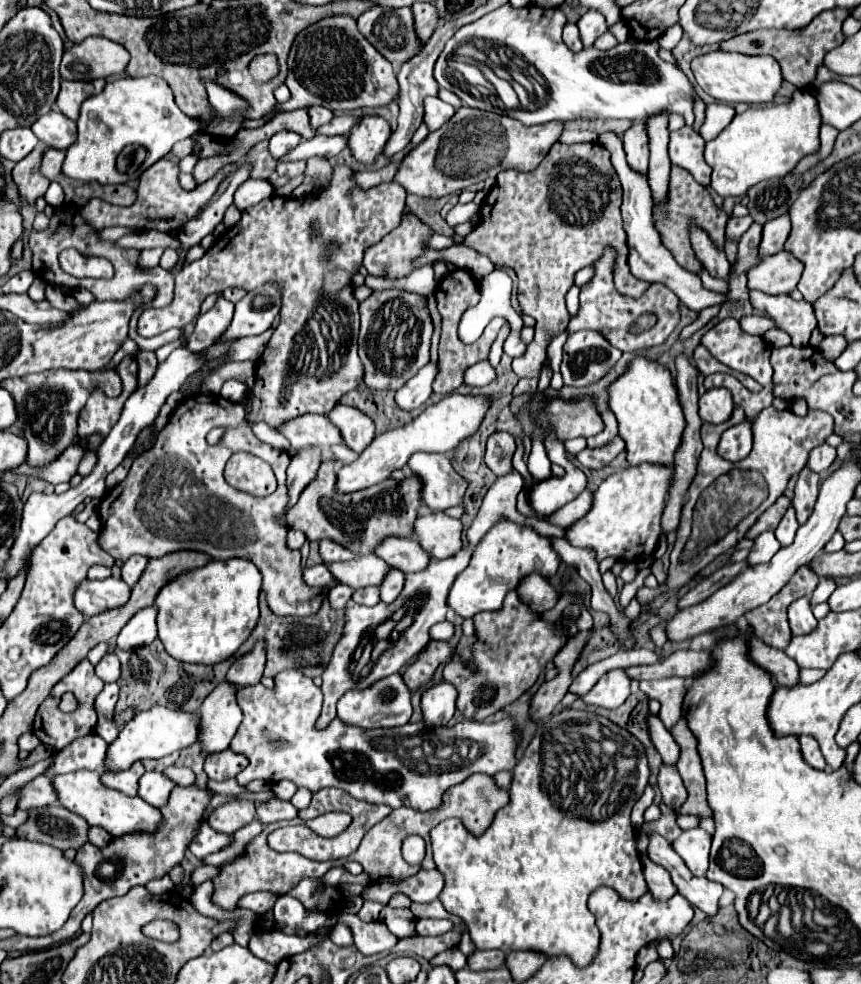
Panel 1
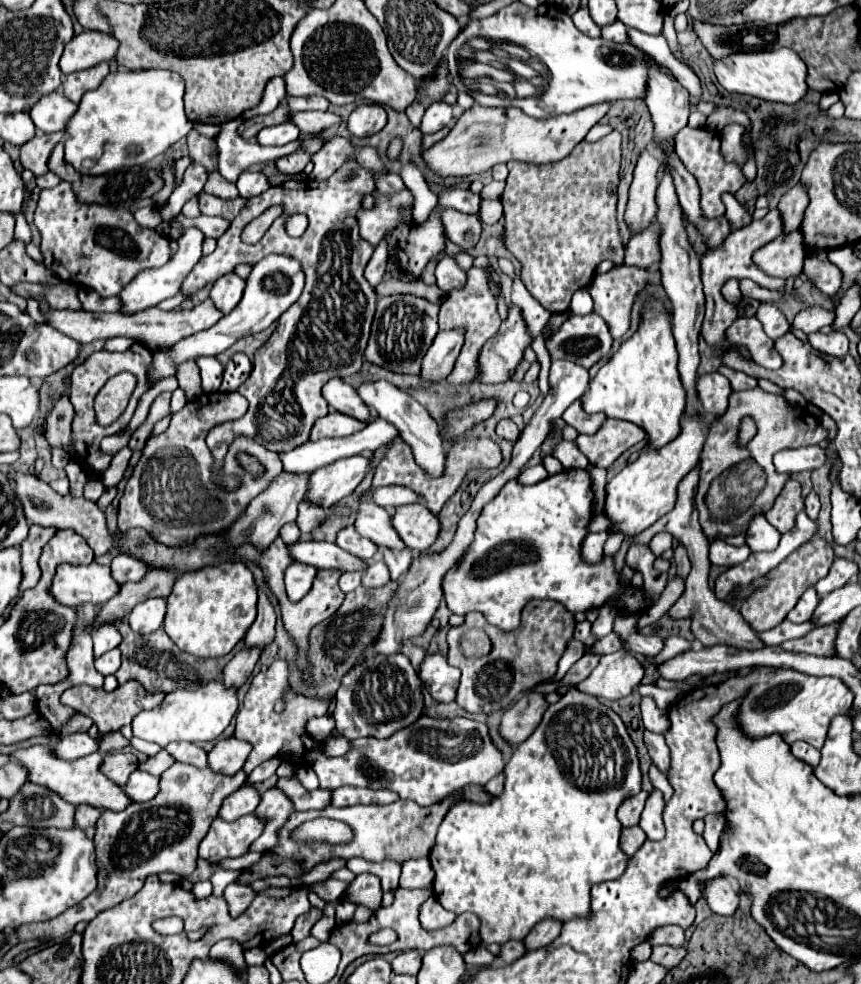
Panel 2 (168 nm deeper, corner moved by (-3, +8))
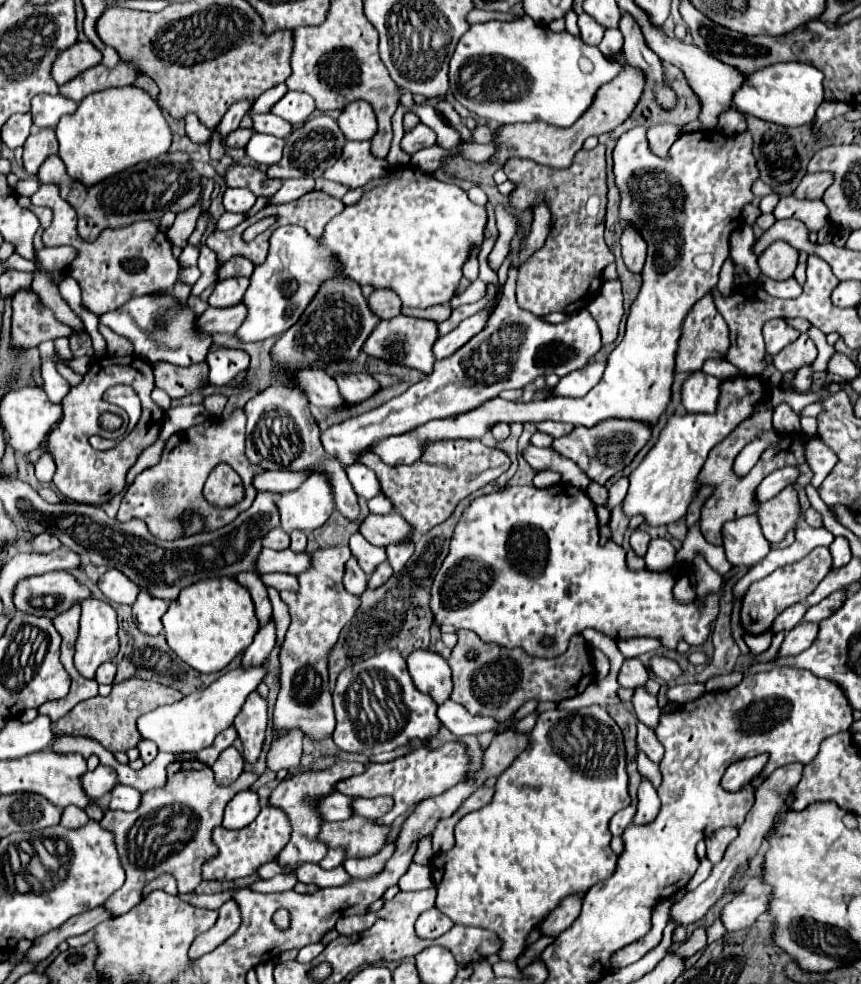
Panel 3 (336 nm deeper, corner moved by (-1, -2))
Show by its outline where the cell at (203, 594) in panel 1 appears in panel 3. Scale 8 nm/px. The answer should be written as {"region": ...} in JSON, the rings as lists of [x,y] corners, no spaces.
{"region":[[[215,578],[215,580],[203,580],[203,584],[193,584],[191,588],[185,588],[177,600],[169,604],[169,610],[163,616],[163,626],[165,626],[165,638],[169,648],[191,668],[209,674],[209,672],[219,672],[223,670],[239,652],[243,652],[253,636],[259,630],[255,610],[253,610],[253,600],[249,592],[235,580],[235,578]]]}

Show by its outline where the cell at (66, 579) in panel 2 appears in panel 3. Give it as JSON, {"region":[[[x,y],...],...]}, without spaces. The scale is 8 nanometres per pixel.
{"region":[[[47,572],[23,580],[15,590],[15,608],[25,614],[55,618],[71,606],[91,598],[91,592],[71,572]]]}

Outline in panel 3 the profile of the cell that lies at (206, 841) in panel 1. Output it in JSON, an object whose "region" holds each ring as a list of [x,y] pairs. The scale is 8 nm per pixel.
{"region":[[[263,806],[259,816],[245,828],[227,830],[223,826],[213,830],[213,844],[219,854],[203,864],[203,880],[235,880],[249,874],[255,874],[259,864],[271,862],[273,856],[287,844],[291,834],[291,826],[287,816],[273,806]]]}

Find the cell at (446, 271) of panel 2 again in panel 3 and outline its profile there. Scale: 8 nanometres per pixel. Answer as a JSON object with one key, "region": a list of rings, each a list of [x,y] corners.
{"region":[[[481,280],[471,282],[465,290],[457,290],[457,292],[453,294],[453,298],[449,300],[449,306],[451,306],[451,308],[457,308],[457,306],[463,306],[463,304],[477,302],[477,300],[483,296],[485,286],[487,286],[487,284],[485,284],[485,282],[481,282]]]}

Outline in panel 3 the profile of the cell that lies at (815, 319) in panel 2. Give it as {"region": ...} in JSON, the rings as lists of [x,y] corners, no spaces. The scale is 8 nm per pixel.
{"region":[[[801,334],[795,342],[783,348],[777,356],[773,356],[773,364],[779,372],[797,370],[805,364],[811,364],[817,358],[817,348],[807,334]]]}

